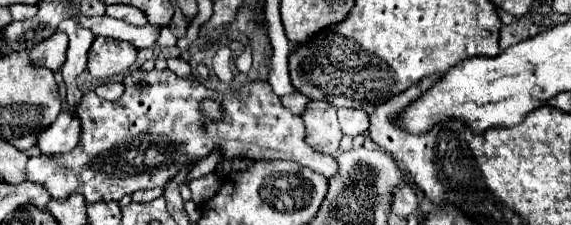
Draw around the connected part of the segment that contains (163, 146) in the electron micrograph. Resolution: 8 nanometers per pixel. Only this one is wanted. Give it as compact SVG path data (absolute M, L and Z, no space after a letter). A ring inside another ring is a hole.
M136 69L124 77L124 87L126 87L126 91L118 101L104 101L94 91L86 93L76 109L76 113L82 119L80 143L70 153L30 157L28 165L26 165L26 179L36 185L46 185L50 197L54 197L54 199L66 199L72 191L82 191L86 197L86 203L90 205L96 201L120 201L124 195L132 195L138 189L164 187L184 165L188 165L190 161L200 161L200 159L208 157L214 149L220 149L222 157L226 157L226 159L248 157L248 159L296 161L296 163L324 175L326 179L330 179L330 177L334 177L334 173L338 173L338 165L332 155L316 153L304 141L304 123L302 123L300 115L294 115L286 107L280 105L280 99L272 91L268 81L250 81L250 83L242 85L242 91L228 89L226 93L222 93L218 89L208 89L194 75L178 77L170 69L164 69L164 71ZM138 81L146 81L148 85L138 89L136 87ZM206 97L212 97L224 105L224 119L222 121L206 119L200 113L198 99L206 99ZM144 159L154 159L154 161L150 161L152 165L146 165Z

